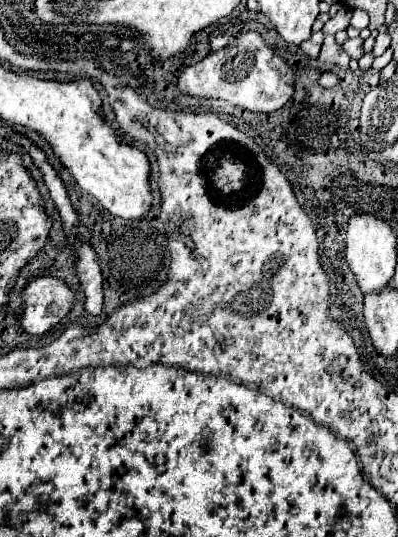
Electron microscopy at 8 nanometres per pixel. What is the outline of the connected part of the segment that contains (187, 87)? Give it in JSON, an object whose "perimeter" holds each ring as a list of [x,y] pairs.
{"perimeter":[[[243,32],[229,46],[211,52],[201,62],[189,66],[179,78],[179,90],[189,96],[221,98],[253,112],[273,112],[285,106],[295,92],[295,72],[277,56],[259,32]]]}

